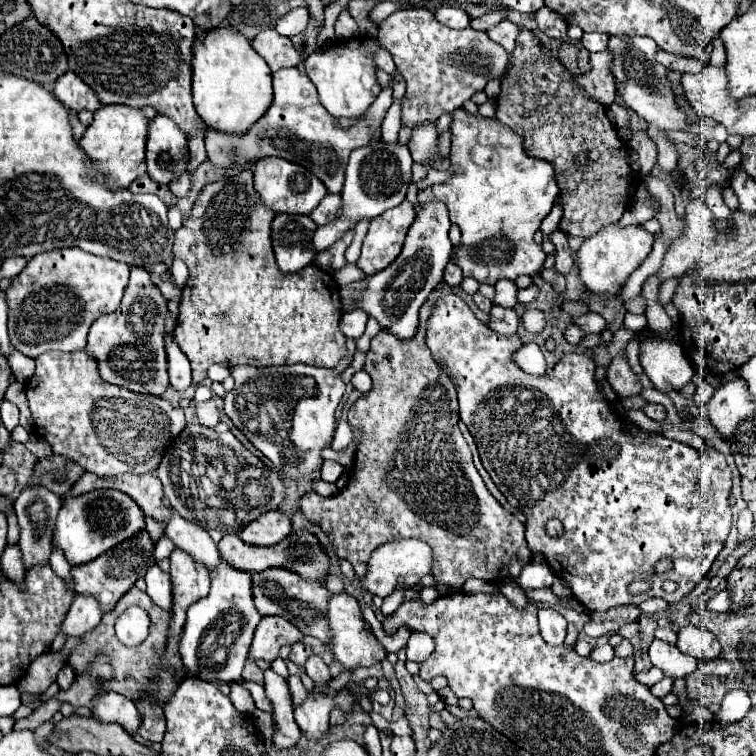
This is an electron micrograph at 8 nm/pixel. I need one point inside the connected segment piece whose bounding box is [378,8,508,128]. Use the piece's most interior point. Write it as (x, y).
(442, 67)

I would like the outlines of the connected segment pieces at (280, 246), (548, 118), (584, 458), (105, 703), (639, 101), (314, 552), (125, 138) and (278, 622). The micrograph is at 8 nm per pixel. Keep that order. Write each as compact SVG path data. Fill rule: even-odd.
M278 214L272 222L272 244L276 254L276 264L282 272L298 272L316 260L316 250L312 248L312 236L316 224L310 216L290 216Z
M520 26L520 34L516 38L516 48L512 52L512 68L502 78L502 90L496 98L496 118L510 126L516 134L524 138L524 150L542 160L554 162L556 182L560 186L560 200L564 206L564 216L560 222L560 230L572 236L592 236L602 226L610 222L618 222L630 204L630 188L636 186L636 174L628 162L628 148L624 148L618 138L610 118L606 116L606 108L596 100L590 100L578 84L574 84L572 74L552 56L552 52L538 40L538 36Z
M450 292L442 294L442 298L434 304L432 314L428 318L428 326L426 326L426 346L430 348L434 360L448 372L448 376L452 378L452 382L458 390L460 420L466 424L466 428L474 436L474 442L478 446L480 460L482 460L486 472L490 474L490 478L494 480L498 490L506 496L506 500L526 516L526 542L528 542L528 548L532 552L544 556L548 566L554 570L554 574L558 578L562 578L572 588L572 594L576 596L576 600L580 604L584 604L590 612L594 612L594 610L604 612L604 610L610 610L610 608L622 606L622 604L640 604L642 600L652 598L652 596L664 598L670 604L674 604L674 602L682 600L710 572L710 566L714 564L720 550L724 548L724 542L726 542L726 538L730 534L730 526L732 526L732 512L728 508L728 498L730 498L730 492L732 492L732 472L730 472L730 466L726 464L722 452L712 448L710 456L708 456L708 454L698 452L696 448L692 448L684 442L666 438L664 434L646 432L646 430L638 428L636 424L632 424L632 428L630 428L630 424L624 422L622 418L618 418L618 414L612 410L612 406L598 392L598 384L596 384L596 378L594 378L596 364L588 354L576 354L576 352L574 354L564 354L562 360L554 366L552 376L548 376L548 374L534 376L534 374L522 372L514 362L516 350L522 346L520 336L518 334L502 336L502 334L494 332L490 326L482 324L474 316L474 312L468 308L468 304L456 294L450 294ZM548 518L558 518L564 524L564 534L560 538L550 538L546 534L544 524L546 524ZM662 558L672 560L672 568L666 570L664 574L650 574L650 568L656 562L660 562ZM634 580L652 580L652 586L650 586L648 592L632 596L632 594L628 594L628 584L634 582ZM664 580L674 580L678 584L678 588L672 594L666 594L662 590Z
M114 692L100 694L94 698L90 710L92 716L98 718L100 722L120 724L128 734L136 734L140 728L140 712L136 704L122 694L114 694Z
M610 36L608 48L614 52L612 62L612 74L616 78L616 90L624 98L626 106L632 108L638 116L642 116L648 122L648 134L658 144L658 166L662 170L672 170L678 158L678 152L668 138L668 132L684 130L688 126L686 114L678 108L674 92L670 88L666 68L656 62L658 46L650 38L628 38L628 36Z
M306 528L292 532L290 536L286 536L286 540L282 540L270 548L258 548L252 544L242 544L242 540L236 534L228 534L218 542L218 550L228 560L228 564L232 564L234 568L248 570L248 572L258 572L264 568L286 568L286 570L292 570L306 580L320 580L320 578L330 574L328 572L328 568L330 568L328 554L324 552L318 538L314 534L310 534Z
M106 104L94 112L94 122L84 132L78 146L86 152L88 158L98 162L102 174L110 180L112 186L128 188L136 178L146 174L146 136L150 120L144 116L142 108L130 108L124 104Z
M264 616L254 632L250 646L250 660L272 662L282 644L296 644L304 638L302 632L282 616Z

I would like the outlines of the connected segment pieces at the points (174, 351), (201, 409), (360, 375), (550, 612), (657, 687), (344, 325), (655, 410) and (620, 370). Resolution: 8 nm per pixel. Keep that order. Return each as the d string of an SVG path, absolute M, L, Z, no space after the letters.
M166 336L166 352L168 352L168 374L170 374L170 384L174 390L182 392L192 384L192 374L190 374L190 362L178 348L178 344Z
M206 400L206 402L196 404L196 416L198 416L200 424L208 426L208 428L214 428L220 422L220 412L218 412L214 400Z
M358 370L358 372L352 376L352 386L354 386L356 390L360 390L363 394L368 392L370 386L372 386L372 378L370 378L370 374L368 374L366 370Z
M542 606L538 610L538 620L540 620L540 632L542 638L548 644L562 644L566 638L566 620L562 618L562 614L558 614L554 608L550 606Z
M662 678L660 682L656 682L656 684L650 688L650 692L652 692L654 696L658 696L658 698L664 698L666 694L672 692L672 680L670 680L670 678Z
M360 308L344 314L344 318L340 320L340 330L352 338L352 340L358 340L362 334L364 334L364 328L366 328L366 312L362 312Z
M648 402L648 404L642 408L642 412L644 412L648 418L652 418L652 420L664 420L664 418L666 418L666 408L664 408L662 404L652 404L652 402Z
M616 356L608 366L608 382L616 390L618 396L632 396L642 390L638 374L630 368L626 356Z

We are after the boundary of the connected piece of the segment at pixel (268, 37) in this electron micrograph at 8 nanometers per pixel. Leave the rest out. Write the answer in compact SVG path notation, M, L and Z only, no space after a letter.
M274 28L262 30L252 40L252 48L266 60L266 64L270 66L272 72L276 72L280 68L288 68L288 66L298 66L298 62L300 62L300 56L294 50L290 38L280 36Z

